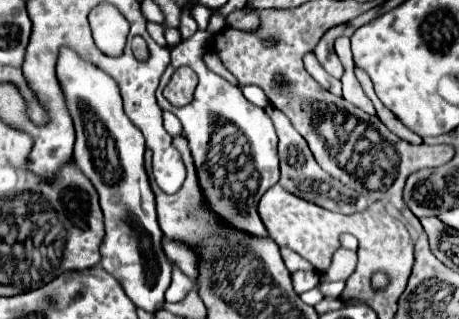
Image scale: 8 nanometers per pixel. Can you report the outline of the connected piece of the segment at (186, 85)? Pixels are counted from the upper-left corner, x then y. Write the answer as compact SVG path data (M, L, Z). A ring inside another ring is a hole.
M179 67L163 89L163 95L171 105L187 105L193 97L197 83L198 79L191 67Z

